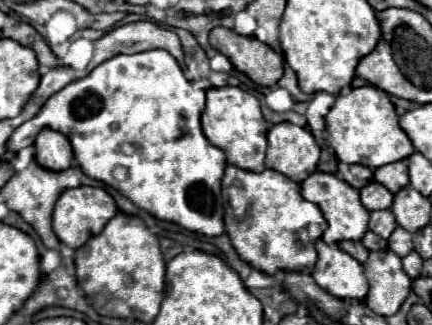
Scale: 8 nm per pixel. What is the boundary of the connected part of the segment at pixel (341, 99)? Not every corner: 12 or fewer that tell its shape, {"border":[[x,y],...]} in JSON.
{"border":[[352,88],[326,114],[338,160],[380,168],[414,152],[390,96]]}

